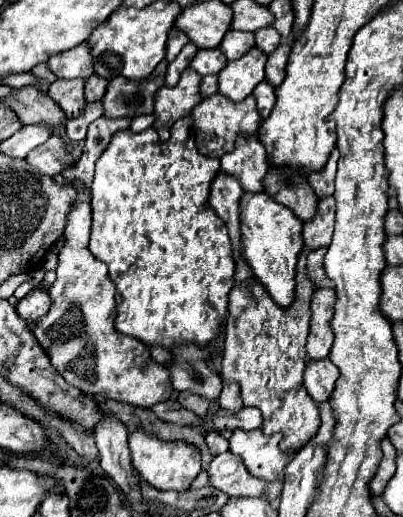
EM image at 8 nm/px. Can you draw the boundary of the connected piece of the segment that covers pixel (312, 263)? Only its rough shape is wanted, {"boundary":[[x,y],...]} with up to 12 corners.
{"boundary":[[326,248],[310,250],[306,272],[316,288],[332,288],[322,260]]}

